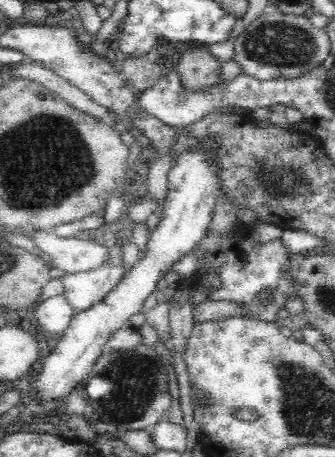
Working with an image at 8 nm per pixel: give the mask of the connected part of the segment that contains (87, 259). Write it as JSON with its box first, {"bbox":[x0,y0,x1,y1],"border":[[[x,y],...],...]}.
{"bbox":[32,232,106,273],"border":[[[40,232],[32,240],[50,256],[54,267],[66,273],[96,268],[106,256],[106,248],[99,241],[84,241],[74,236],[62,238],[54,232]]]}

